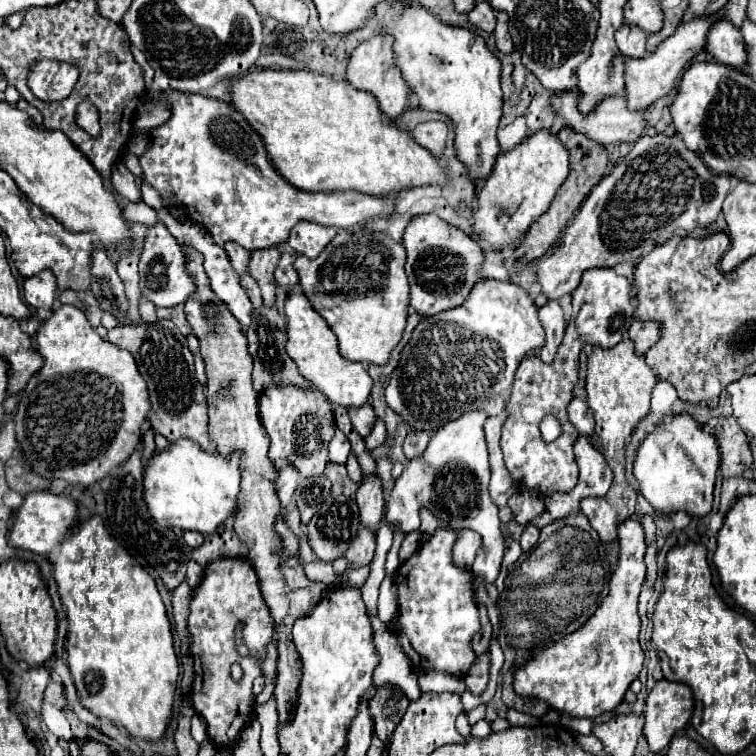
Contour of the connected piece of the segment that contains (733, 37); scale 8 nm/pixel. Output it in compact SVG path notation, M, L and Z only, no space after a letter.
M718 19L712 23L712 29L706 37L706 53L714 57L714 61L724 63L728 67L742 67L746 63L746 49L742 33L736 25L732 25L728 19Z

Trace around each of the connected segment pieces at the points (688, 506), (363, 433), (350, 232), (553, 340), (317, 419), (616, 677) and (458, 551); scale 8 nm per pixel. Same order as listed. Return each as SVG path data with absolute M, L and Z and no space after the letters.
M676 415L658 425L638 447L634 457L634 477L644 499L658 515L686 511L692 517L704 517L712 511L712 491L720 453L716 439L700 429L690 415Z
M368 403L368 405L356 407L356 409L348 409L348 413L350 413L350 421L352 421L354 429L358 431L358 435L362 439L366 439L370 435L370 431L372 431L374 421L376 421L376 415L374 415L372 405Z
M358 227L342 229L332 239L332 245L324 249L316 259L308 259L304 255L294 257L294 267L300 275L304 295L312 303L312 307L328 321L330 329L338 337L340 355L348 361L360 363L376 363L384 365L390 357L390 351L402 337L406 327L406 309L408 309L408 279L404 273L406 253L402 243L390 239L386 233L366 231Z
M548 301L546 305L542 305L538 309L538 315L540 315L540 323L546 331L546 343L540 349L540 359L552 361L556 351L558 351L558 345L562 343L564 329L566 329L564 311L562 311L562 305L558 301Z
M292 385L268 387L260 393L260 421L272 441L272 461L292 463L304 477L316 477L324 473L328 463L328 441L334 437L336 425L330 403L318 389L304 393Z
M590 617L576 633L560 639L514 673L514 689L522 697L544 701L574 719L594 719L614 711L630 683L638 677L644 653L638 643L640 617Z
M460 531L460 537L454 545L454 563L462 569L470 569L474 559L476 559L476 553L482 549L480 547L482 541L480 541L480 535L476 535L476 531Z

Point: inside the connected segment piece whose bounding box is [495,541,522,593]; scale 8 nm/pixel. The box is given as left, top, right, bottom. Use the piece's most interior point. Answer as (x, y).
(512, 554)

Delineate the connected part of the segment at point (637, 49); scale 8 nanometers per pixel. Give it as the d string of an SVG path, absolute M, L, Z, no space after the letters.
M622 25L616 31L616 45L624 57L638 59L638 57L646 55L646 35L638 27Z

